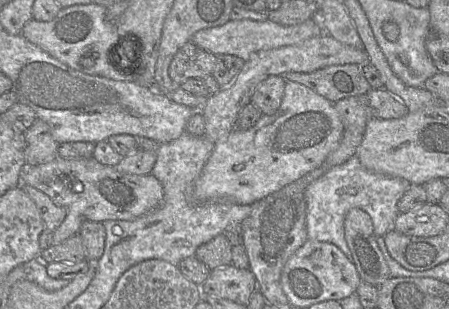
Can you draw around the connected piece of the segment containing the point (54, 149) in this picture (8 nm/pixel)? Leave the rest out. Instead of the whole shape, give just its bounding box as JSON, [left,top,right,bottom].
[24,119,59,166]

